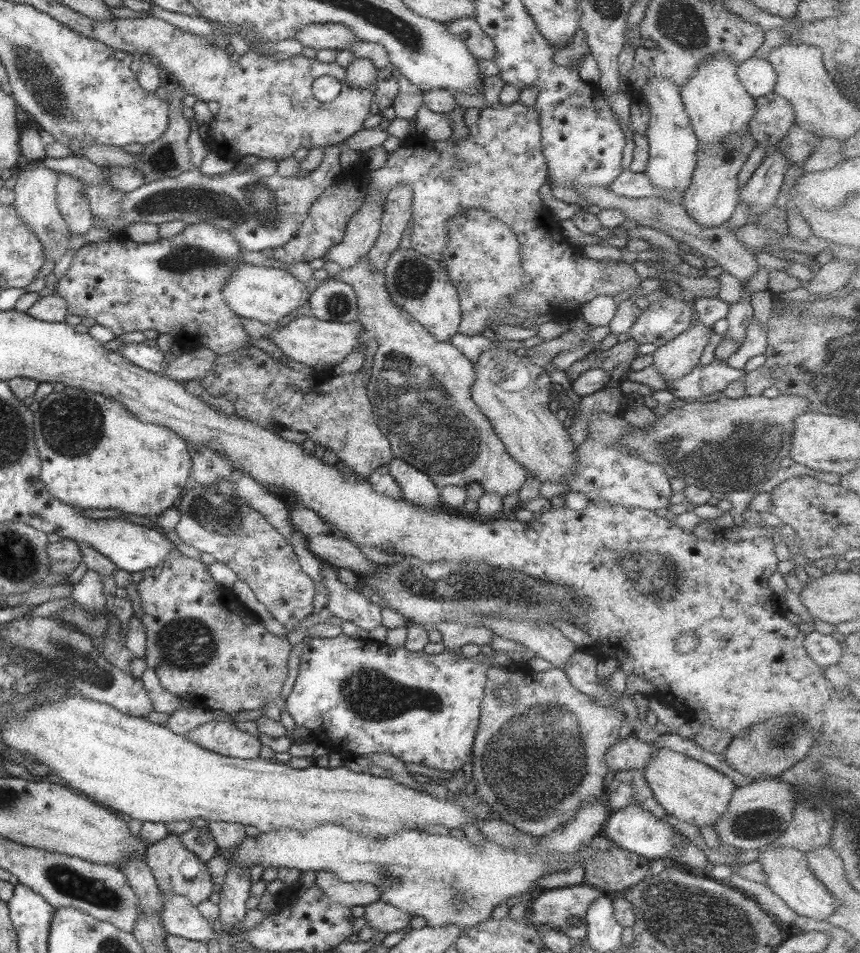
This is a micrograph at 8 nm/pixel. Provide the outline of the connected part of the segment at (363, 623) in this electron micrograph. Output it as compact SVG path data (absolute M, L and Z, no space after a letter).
M320 559L320 575L323 586L328 591L326 609L332 616L342 618L345 623L352 622L366 631L374 630L382 625L382 606L373 604L360 592L342 584L327 561Z

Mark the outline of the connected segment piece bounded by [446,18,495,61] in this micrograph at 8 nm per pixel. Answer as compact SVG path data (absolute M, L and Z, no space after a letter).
M460 18L446 23L446 26L452 36L460 38L466 44L474 57L480 60L494 60L495 45L483 33L475 18Z

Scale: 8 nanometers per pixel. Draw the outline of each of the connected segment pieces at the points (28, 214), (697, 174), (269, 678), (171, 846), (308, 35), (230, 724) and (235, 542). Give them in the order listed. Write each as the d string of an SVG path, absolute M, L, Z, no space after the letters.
M42 158L32 162L24 161L17 173L17 183L13 188L15 192L13 204L17 207L18 214L25 220L26 226L30 226L30 230L37 232L45 258L57 263L66 254L72 235L56 204L56 184L58 184L59 173L46 167L42 163Z
M748 129L740 134L726 134L720 144L704 144L698 140L696 170L692 174L692 184L683 192L683 207L707 231L722 226L734 214L739 201L739 174L756 146L760 145Z
M177 549L172 550L172 553L160 564L154 566L152 569L146 569L143 572L143 580L137 584L138 594L142 599L142 608L144 608L144 617L142 617L143 625L146 627L146 657L144 662L150 668L156 670L156 674L161 682L161 687L168 690L168 692L176 695L180 700L188 700L195 706L208 708L210 710L220 709L227 713L240 712L242 710L254 710L262 708L268 701L278 702L280 695L282 695L282 687L284 681L288 678L288 658L293 646L288 642L288 638L284 636L274 636L259 618L252 612L248 616L248 622L234 622L240 620L240 616L236 616L234 604L236 604L236 597L231 590L224 589L217 584L210 575L208 567L199 560L191 560L182 555Z
M168 833L168 836L165 838L151 843L148 849L146 849L144 859L156 879L158 888L164 894L184 896L194 906L204 902L204 900L209 900L208 897L213 892L214 883L212 882L212 876L208 871L208 867L204 861L199 859L197 854L194 854L194 852L188 850L182 844L178 834Z
M316 23L303 26L295 32L293 39L304 47L314 48L316 51L346 50L351 44L357 44L358 40L352 32L343 24Z
M230 718L196 726L186 734L185 738L206 750L246 761L260 756L262 747L258 738L242 732Z
M233 479L220 480L218 483L210 485L197 484L192 489L185 489L184 495L178 501L178 510L181 513L180 521L175 527L176 533L182 542L211 554L216 562L226 564L232 569L240 581L246 582L248 587L255 593L255 598L266 605L270 614L287 629L291 629L300 624L304 618L314 614L315 586L310 576L302 570L297 555L293 551L293 546L288 544L288 540L277 532L257 511L252 516L242 516L239 508L248 508L248 504L238 499L233 494Z

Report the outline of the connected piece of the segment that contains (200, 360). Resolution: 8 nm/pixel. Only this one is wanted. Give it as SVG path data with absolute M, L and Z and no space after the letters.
M196 347L190 351L186 350L175 360L164 361L164 369L160 372L176 381L200 380L210 369L214 369L217 354L206 347Z

